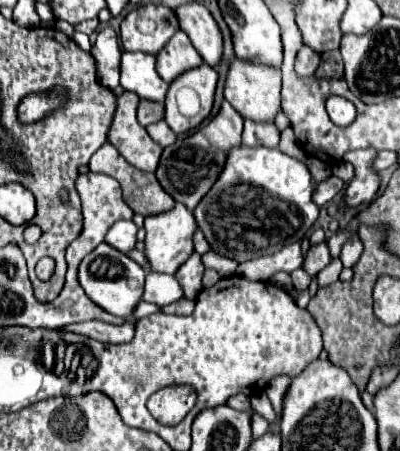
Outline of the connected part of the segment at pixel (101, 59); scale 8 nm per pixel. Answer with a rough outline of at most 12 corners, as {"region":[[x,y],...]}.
{"region":[[113,28],[99,32],[91,54],[97,76],[119,86],[121,48]]}

